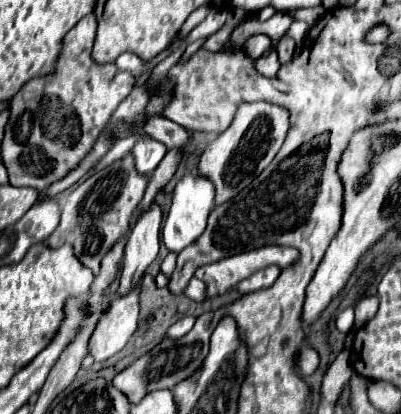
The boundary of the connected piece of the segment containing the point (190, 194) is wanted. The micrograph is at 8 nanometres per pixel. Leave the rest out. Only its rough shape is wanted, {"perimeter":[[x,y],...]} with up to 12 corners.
{"perimeter":[[191,170],[165,216],[163,244],[181,252],[203,234],[213,184]]}

